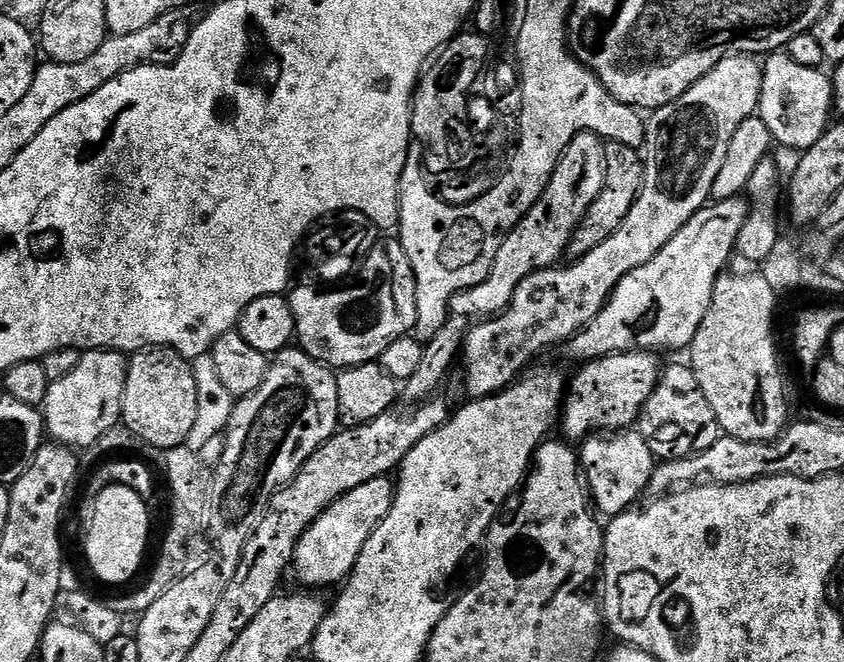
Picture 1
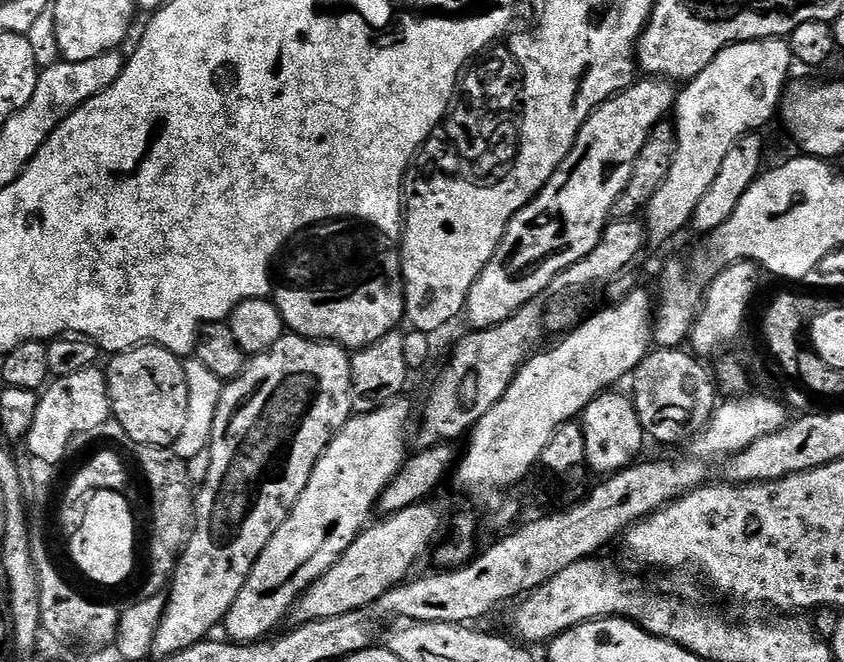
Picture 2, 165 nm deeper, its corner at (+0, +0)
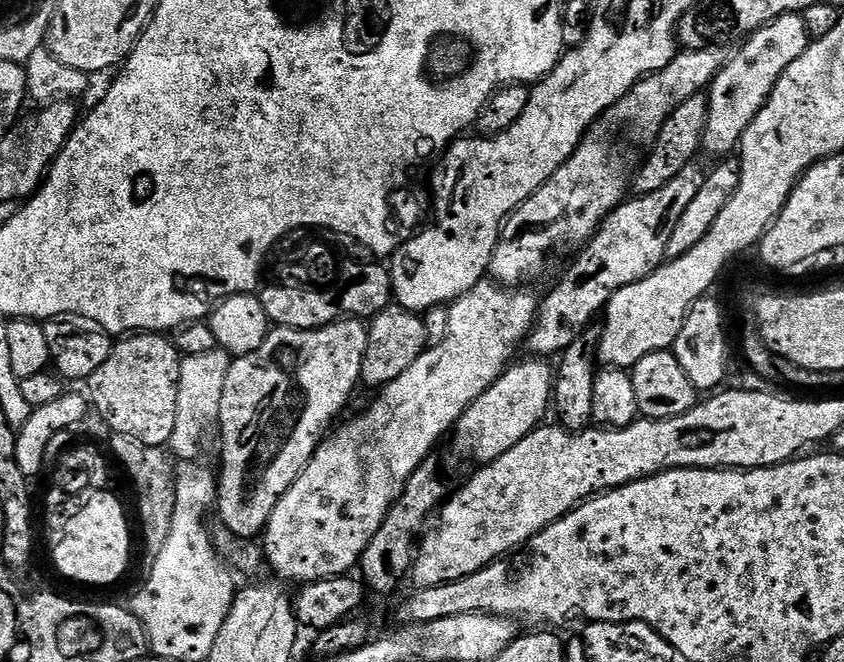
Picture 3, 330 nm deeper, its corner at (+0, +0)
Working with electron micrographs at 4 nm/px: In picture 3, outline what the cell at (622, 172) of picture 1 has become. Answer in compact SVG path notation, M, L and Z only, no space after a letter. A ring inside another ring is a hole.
M701 94L686 98L686 102L682 102L682 106L678 106L674 114L670 114L670 118L666 118L666 122L651 141L652 149L649 150L644 165L637 172L635 169L631 177L630 188L635 195L645 196L654 194L654 190L662 190L662 186L669 184L677 174L682 174L682 170L686 170L686 166L697 159L696 155L701 155L707 117L708 98Z

